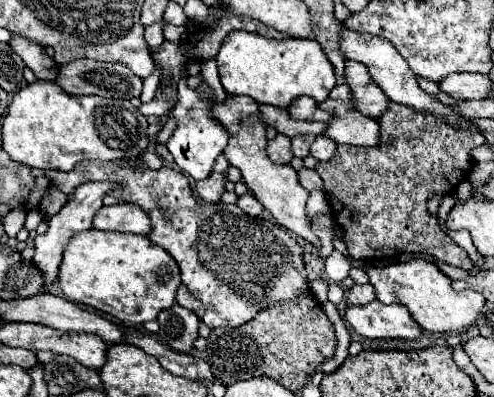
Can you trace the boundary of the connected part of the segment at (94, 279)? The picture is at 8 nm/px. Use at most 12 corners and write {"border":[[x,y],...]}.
{"border":[[87,229],[63,255],[73,303],[143,325],[177,261],[147,235]]}

